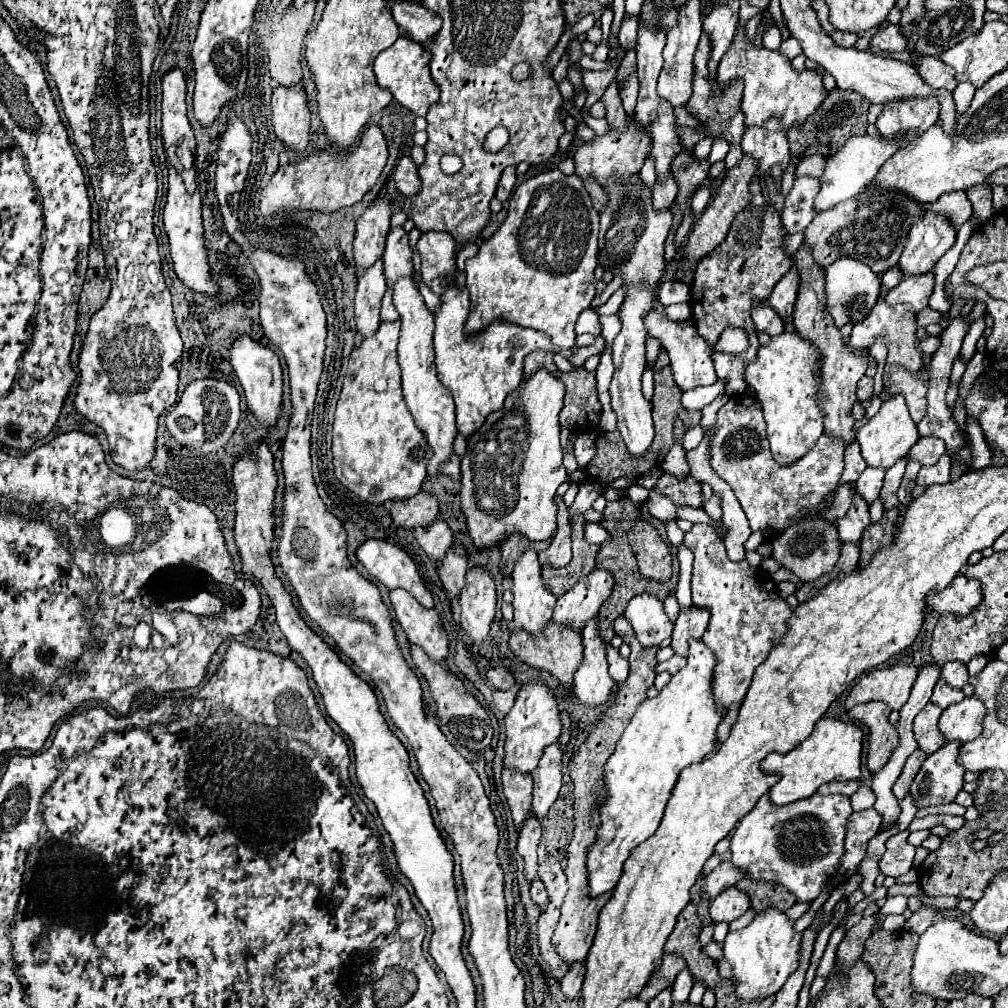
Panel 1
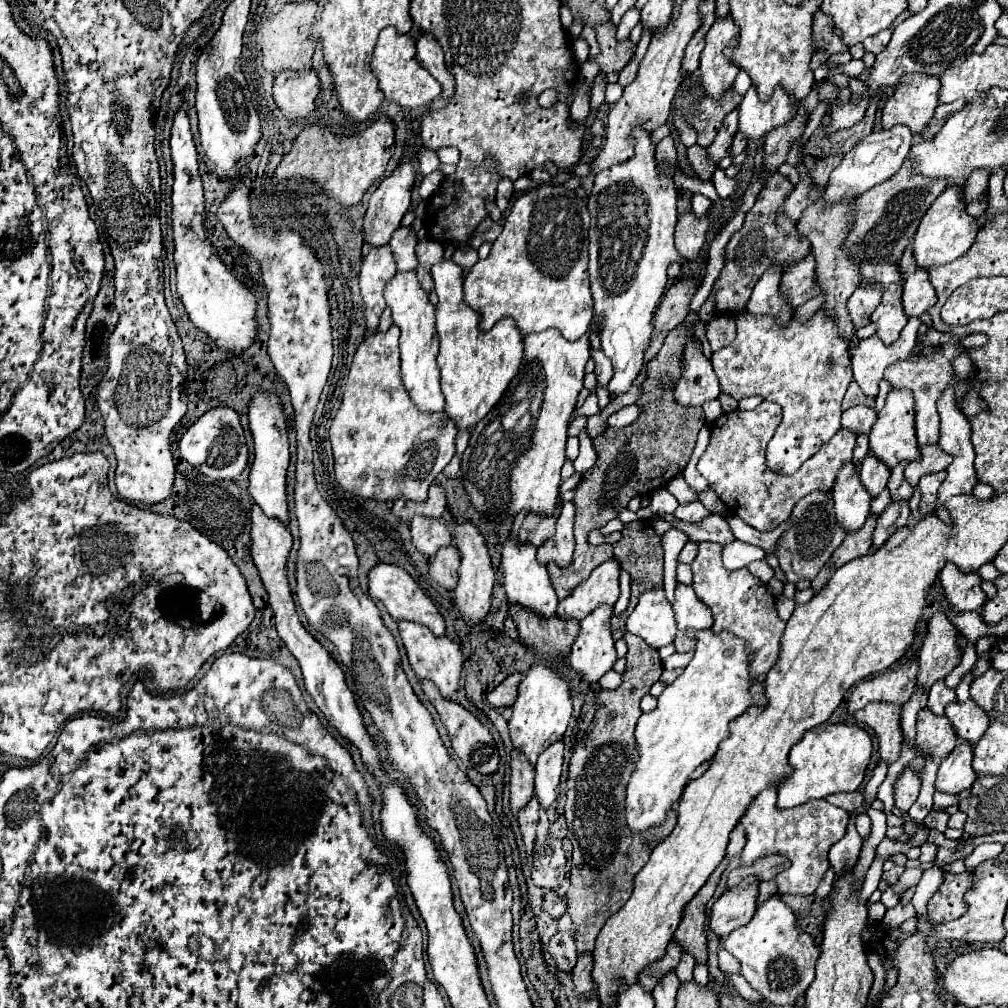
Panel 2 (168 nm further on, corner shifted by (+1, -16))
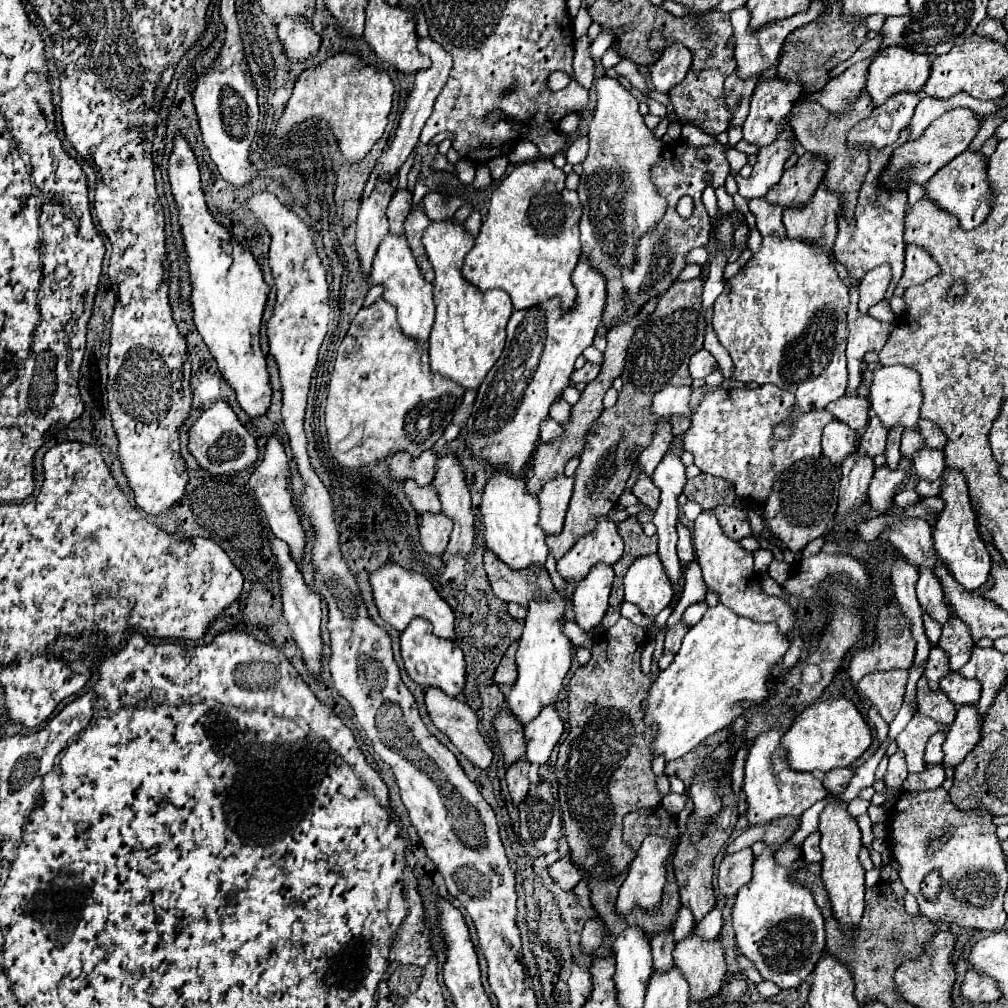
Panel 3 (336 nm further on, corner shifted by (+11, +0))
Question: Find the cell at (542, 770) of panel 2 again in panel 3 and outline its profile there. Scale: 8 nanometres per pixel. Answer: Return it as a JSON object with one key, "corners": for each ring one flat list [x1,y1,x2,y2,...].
{"corners":[[554,706,542,708,542,712,524,728,524,736,528,744,526,760,530,764,546,764,556,742,562,736,562,730,564,726]]}

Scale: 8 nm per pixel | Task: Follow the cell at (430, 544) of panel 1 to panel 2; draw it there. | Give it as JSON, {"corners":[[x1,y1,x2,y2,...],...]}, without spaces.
{"corners":[[414,516,410,522,412,542,424,556,434,556,440,546,450,544,450,528,442,518]]}

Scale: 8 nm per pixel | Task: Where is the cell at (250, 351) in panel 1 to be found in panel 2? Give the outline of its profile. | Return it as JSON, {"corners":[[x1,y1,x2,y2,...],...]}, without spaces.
{"corners":[[258,392,250,404,248,420,250,420,250,430,254,436,254,450,256,450,256,458,250,470,248,492,254,498,254,502,264,510,266,516,276,518,288,526,290,516,288,516,288,502,286,502,286,470,290,464,290,450,288,450,286,422,284,422,280,400,276,396]]}

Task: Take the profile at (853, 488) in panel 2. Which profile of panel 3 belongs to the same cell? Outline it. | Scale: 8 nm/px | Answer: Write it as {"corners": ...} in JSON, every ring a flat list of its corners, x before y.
{"corners":[[832,420,822,434,822,452,834,464,842,466,842,462,854,454,856,450,856,432,842,424,840,420]]}

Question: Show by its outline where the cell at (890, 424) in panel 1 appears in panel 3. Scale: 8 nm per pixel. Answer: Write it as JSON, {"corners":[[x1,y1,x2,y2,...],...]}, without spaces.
{"corners":[[902,364,896,366,880,366,874,370,874,380,870,386,870,410,874,416,880,418,880,424,888,430,896,426,904,428,914,428,920,420,918,412,922,406,922,390,920,390,920,380,918,372,912,368,906,368]]}

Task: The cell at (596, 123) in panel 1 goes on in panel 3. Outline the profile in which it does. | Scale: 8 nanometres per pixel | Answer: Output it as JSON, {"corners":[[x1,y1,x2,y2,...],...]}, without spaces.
{"corners":[[602,30,600,36,590,44,590,56,592,56,592,60,598,62,604,56,604,52,610,48,610,44,612,44,612,34,608,34,608,32]]}

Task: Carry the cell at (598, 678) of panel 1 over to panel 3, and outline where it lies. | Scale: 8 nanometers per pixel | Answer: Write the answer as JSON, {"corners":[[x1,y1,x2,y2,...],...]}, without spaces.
{"corners":[[596,564,586,576,586,580,582,580,582,584,578,584,578,588,574,590,572,594,574,622,582,630,590,632,602,622,608,608,612,578,614,578,612,566]]}

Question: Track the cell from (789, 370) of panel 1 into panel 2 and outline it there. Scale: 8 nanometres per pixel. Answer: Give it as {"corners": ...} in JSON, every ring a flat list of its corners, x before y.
{"corners":[[748,310,736,312,736,338,732,340,732,344,714,352,712,364,714,372,720,378,722,390,730,394,734,400,762,396,764,400,782,406,782,424,780,428,776,428,776,434,770,440,766,452,770,470,780,474,794,474,810,456,818,452,822,442,828,442,834,436,834,432,840,430,842,398,854,378,848,342,840,336,836,320,830,318,826,310,816,310,814,316,810,316,804,322,792,316,788,326,782,326,774,316,752,314]]}

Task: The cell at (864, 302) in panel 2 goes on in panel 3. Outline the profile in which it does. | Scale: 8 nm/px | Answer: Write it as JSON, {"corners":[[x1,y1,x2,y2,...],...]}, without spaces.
{"corners":[[878,266,870,270,862,280,858,280,858,292,860,292,858,310,866,312,870,306,880,302,888,288,888,282,890,282,890,268,886,266]]}

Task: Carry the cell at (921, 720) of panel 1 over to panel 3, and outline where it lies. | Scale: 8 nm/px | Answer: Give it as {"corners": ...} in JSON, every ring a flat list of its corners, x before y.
{"corners":[[924,676,918,680,916,700,918,700,918,712,922,712,924,716,936,720,942,726,950,726,954,722,954,716,956,716,954,704,950,704,950,700,946,700,946,696,942,696,942,690,932,692,928,688]]}

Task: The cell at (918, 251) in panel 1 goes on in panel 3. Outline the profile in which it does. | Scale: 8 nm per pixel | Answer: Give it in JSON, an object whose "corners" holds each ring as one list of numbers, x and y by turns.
{"corners":[[964,152,962,156,956,156,942,172,938,172,930,182,926,184,926,200,936,204,940,210,952,214,958,218,958,224,962,230,974,230,978,228,986,216,988,216,988,202,990,202,990,190,986,180,986,162,980,152]]}

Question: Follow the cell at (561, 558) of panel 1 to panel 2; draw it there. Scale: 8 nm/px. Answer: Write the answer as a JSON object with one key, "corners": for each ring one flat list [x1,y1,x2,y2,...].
{"corners":[[564,502,560,518,556,522,556,532,554,536,550,536,540,548,538,548,538,560,548,564,548,562,556,562,558,566,566,566,568,560,572,560,572,552,574,552,574,514,576,514,576,506,574,502]]}

